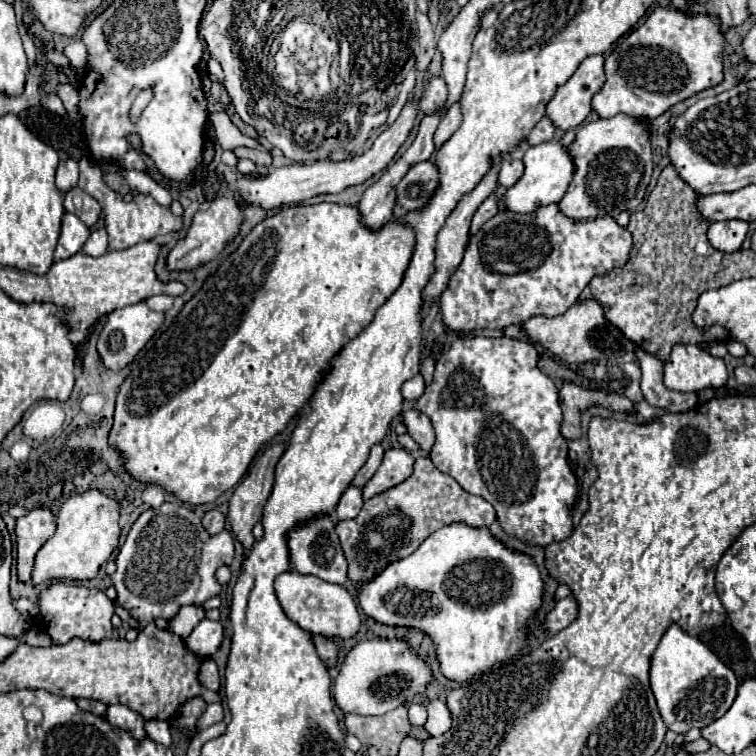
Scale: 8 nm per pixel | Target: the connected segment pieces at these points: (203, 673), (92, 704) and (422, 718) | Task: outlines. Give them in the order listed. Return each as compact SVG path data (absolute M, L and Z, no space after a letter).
M205 657L203 665L199 665L199 681L203 681L205 689L219 691L219 673L217 673L217 665L213 659Z
M77 699L75 703L79 705L79 709L83 709L83 711L91 711L91 713L95 713L95 715L105 715L105 711L107 711L107 705L105 705L105 703L101 703L101 701Z
M421 703L411 705L409 707L409 721L411 721L411 725L425 725L425 721L427 721L425 705L421 705Z

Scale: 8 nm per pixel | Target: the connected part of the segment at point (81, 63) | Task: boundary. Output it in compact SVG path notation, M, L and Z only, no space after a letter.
M71 41L63 47L63 55L71 61L71 67L79 69L79 71L85 71L87 67L87 49L83 45L83 41Z

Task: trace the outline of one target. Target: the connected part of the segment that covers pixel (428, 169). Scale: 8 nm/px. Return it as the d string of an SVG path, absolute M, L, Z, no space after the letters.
M433 161L413 165L395 187L397 205L405 207L405 211L421 209L435 189L437 189L437 167L433 165Z

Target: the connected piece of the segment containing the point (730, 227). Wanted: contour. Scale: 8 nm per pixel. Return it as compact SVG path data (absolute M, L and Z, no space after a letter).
M731 219L731 221L715 221L709 225L707 237L711 241L711 245L719 251L739 251L741 243L745 239L749 231L747 221L739 221L739 219Z

